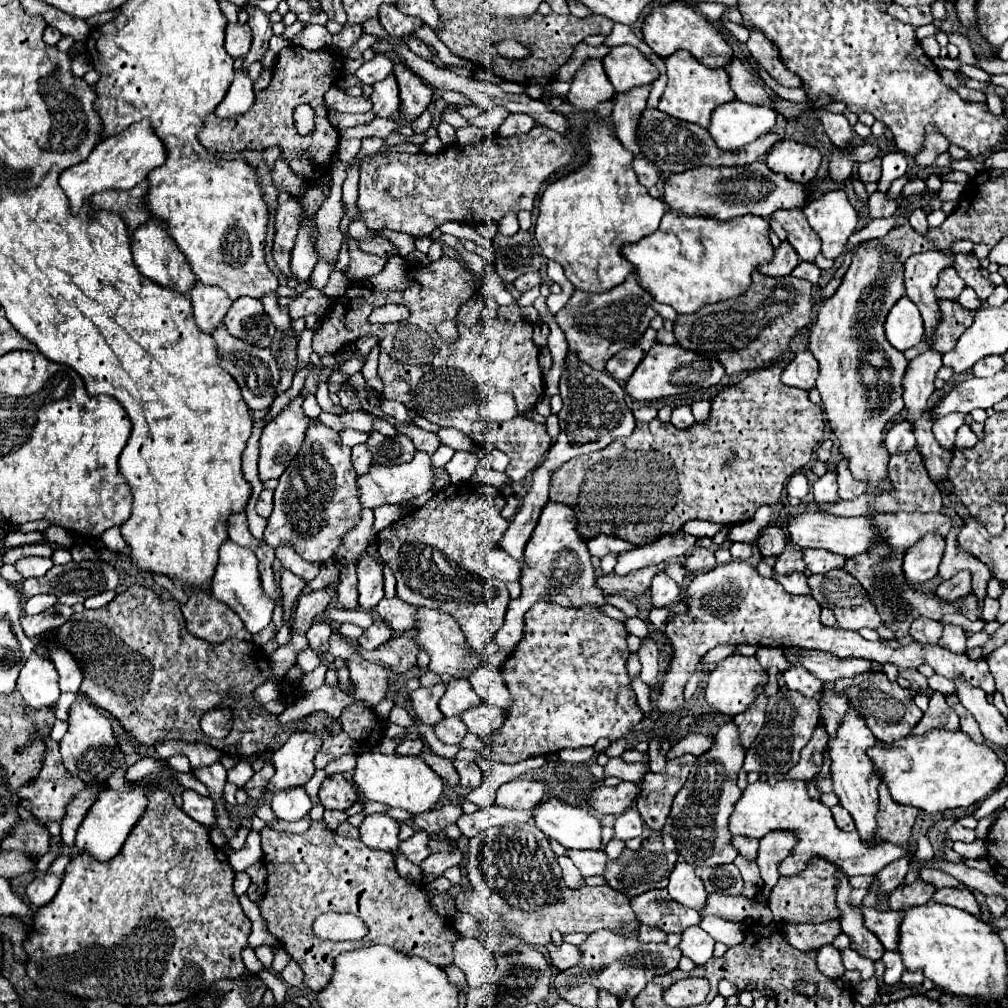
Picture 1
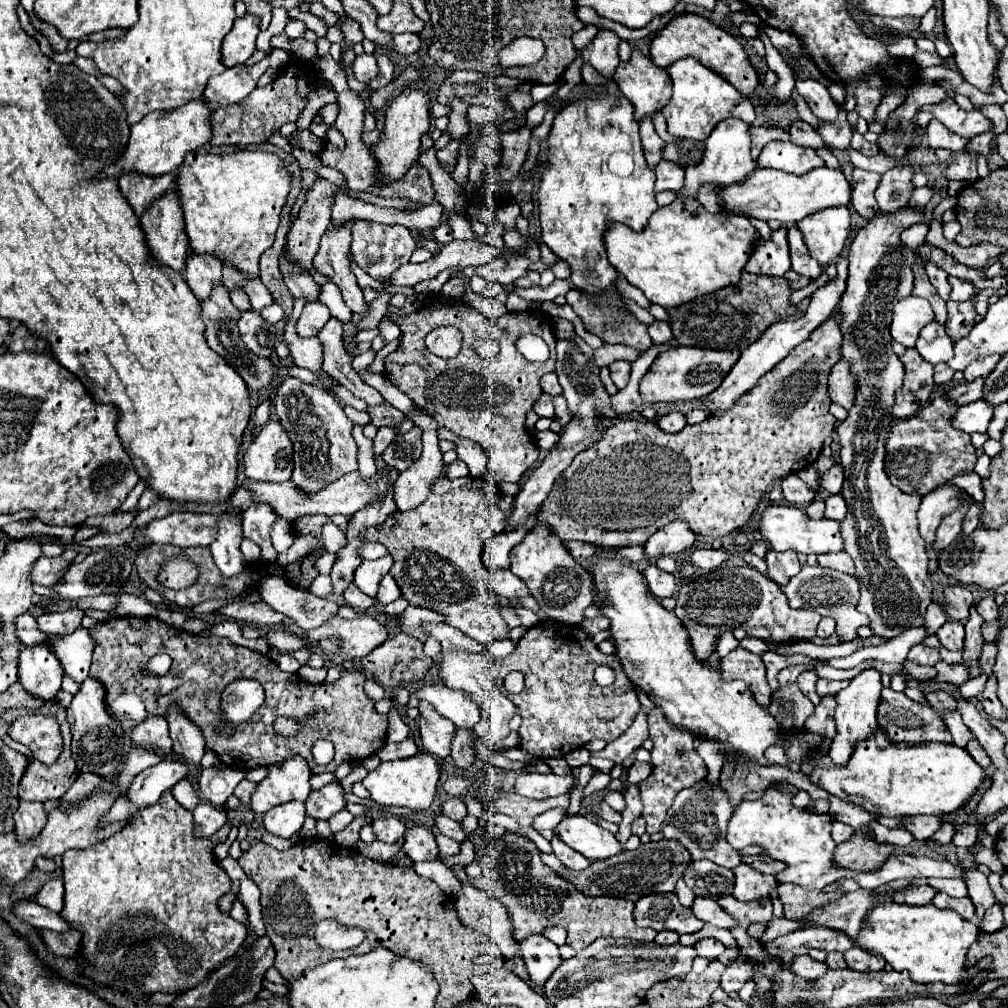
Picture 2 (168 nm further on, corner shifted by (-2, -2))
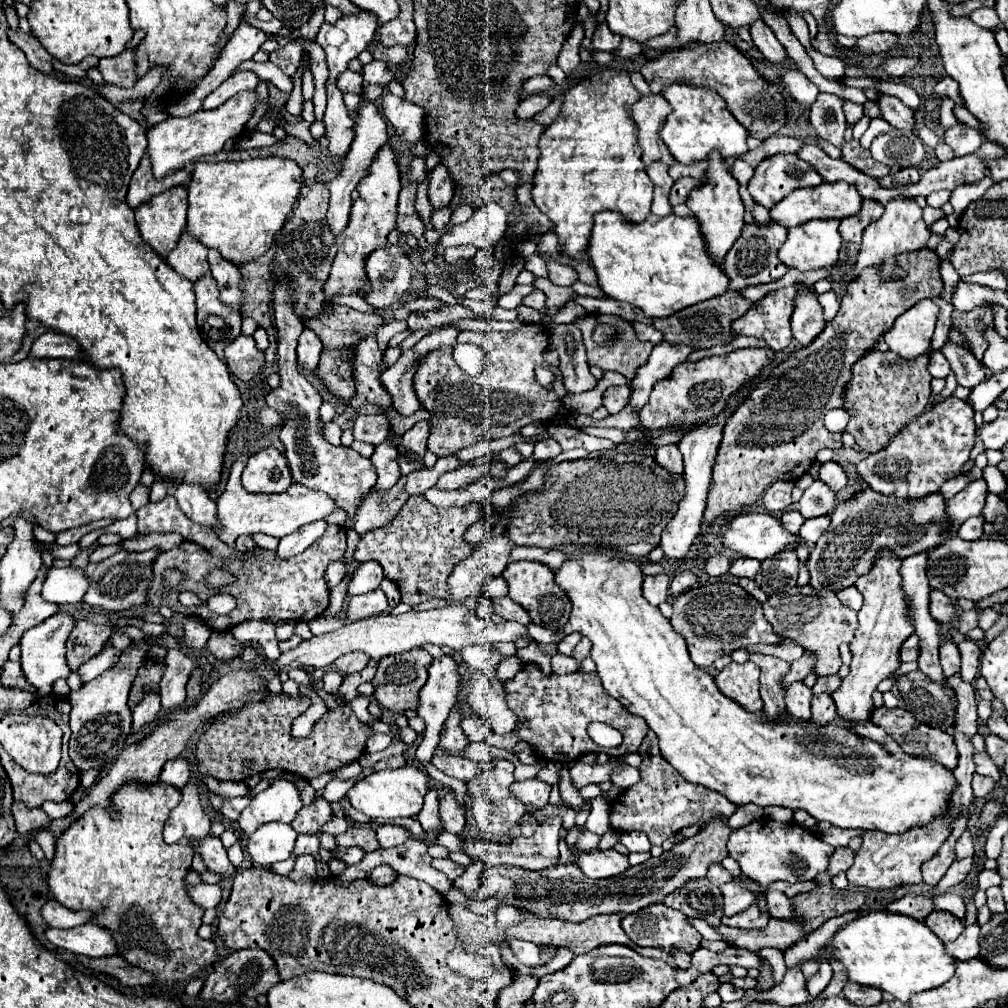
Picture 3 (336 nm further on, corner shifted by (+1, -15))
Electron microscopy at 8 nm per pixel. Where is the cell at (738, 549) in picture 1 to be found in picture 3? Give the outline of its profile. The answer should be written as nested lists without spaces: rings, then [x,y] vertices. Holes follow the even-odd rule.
[[[740,578],[740,580],[738,580],[738,584],[740,584],[740,586],[742,586],[742,588],[748,592],[748,594],[752,594],[752,596],[754,596],[758,602],[764,602],[764,600],[768,598],[768,596],[766,596],[766,594],[764,594],[764,592],[762,592],[758,586],[756,586],[756,582],[754,582],[754,580]]]

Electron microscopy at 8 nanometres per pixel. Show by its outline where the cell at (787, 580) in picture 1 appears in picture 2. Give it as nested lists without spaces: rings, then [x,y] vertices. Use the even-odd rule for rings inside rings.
[[[769,549],[765,561],[767,561],[767,569],[769,569],[767,575],[779,585],[787,585],[789,579],[801,571],[801,563],[799,563],[795,551],[779,553],[775,549]]]

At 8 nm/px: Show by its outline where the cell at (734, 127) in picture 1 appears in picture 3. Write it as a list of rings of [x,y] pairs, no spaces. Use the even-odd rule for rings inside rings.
[[[712,152],[712,160],[708,160],[708,164],[710,164],[708,182],[704,182],[700,188],[692,190],[692,196],[688,198],[686,206],[694,212],[698,224],[700,224],[700,232],[704,236],[708,254],[712,256],[714,264],[720,264],[724,260],[726,252],[732,248],[734,240],[740,236],[740,230],[744,224],[744,204],[738,194],[740,184],[728,172],[728,162],[720,160],[720,156],[716,156],[716,152]]]

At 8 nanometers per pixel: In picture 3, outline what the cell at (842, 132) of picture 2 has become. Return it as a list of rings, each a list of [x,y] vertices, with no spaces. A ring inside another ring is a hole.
[[[818,94],[816,104],[810,108],[810,122],[816,130],[816,136],[840,148],[844,144],[846,118],[842,112],[842,100],[834,94]]]

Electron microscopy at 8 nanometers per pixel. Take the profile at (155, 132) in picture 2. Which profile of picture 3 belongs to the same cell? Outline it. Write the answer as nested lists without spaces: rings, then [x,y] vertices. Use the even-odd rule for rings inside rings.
[[[244,90],[232,96],[228,102],[224,102],[216,110],[198,110],[192,116],[186,118],[168,118],[160,124],[156,124],[148,132],[148,154],[152,160],[154,176],[162,178],[170,170],[180,170],[188,166],[194,158],[216,154],[220,152],[228,142],[238,138],[246,126],[246,122],[252,118],[258,106],[256,90]]]

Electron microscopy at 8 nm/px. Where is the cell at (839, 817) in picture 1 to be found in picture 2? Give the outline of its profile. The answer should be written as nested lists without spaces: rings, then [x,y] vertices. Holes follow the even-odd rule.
[[[833,821],[833,829],[831,829],[831,837],[835,843],[843,843],[847,837],[851,837],[853,833],[853,827],[847,825],[847,823],[841,823],[841,821]]]

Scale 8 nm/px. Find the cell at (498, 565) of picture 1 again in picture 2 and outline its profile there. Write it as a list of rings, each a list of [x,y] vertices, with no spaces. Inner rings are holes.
[[[499,569],[499,571],[495,571],[495,573],[491,575],[491,589],[493,589],[497,595],[505,597],[505,599],[529,595],[527,585],[525,585],[519,577],[515,577],[509,569]]]

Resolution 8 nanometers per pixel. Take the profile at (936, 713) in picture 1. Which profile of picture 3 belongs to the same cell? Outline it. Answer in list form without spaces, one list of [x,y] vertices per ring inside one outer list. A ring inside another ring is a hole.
[[[976,752],[974,762],[976,762],[976,772],[980,772],[982,776],[990,776],[994,782],[1002,780],[1002,770],[992,762],[992,758],[986,752]]]

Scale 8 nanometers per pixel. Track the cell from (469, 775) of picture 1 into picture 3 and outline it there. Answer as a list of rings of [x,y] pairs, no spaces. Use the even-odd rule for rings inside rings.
[[[456,702],[444,722],[444,730],[440,736],[440,746],[450,750],[454,756],[458,756],[458,752],[468,746],[468,740],[464,740],[460,722],[462,722],[462,710],[460,710],[460,702]]]

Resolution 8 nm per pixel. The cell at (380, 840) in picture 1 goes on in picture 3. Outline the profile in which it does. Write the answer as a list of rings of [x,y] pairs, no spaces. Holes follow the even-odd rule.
[[[382,824],[376,828],[378,840],[382,848],[392,848],[398,844],[404,844],[410,836],[410,832],[404,826],[396,826],[396,824]]]

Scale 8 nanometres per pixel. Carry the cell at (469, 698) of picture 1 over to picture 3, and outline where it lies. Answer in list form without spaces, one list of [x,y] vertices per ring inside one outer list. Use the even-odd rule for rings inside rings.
[[[468,716],[462,720],[462,730],[464,736],[468,738],[468,742],[484,742],[486,738],[492,736],[492,728],[490,724],[486,724],[480,716]]]

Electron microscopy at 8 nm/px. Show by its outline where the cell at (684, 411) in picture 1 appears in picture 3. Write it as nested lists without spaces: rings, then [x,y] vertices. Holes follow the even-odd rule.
[[[668,444],[668,446],[660,446],[656,450],[656,462],[658,466],[662,466],[664,470],[668,470],[668,474],[674,476],[682,476],[684,468],[682,468],[682,456],[676,444]]]

